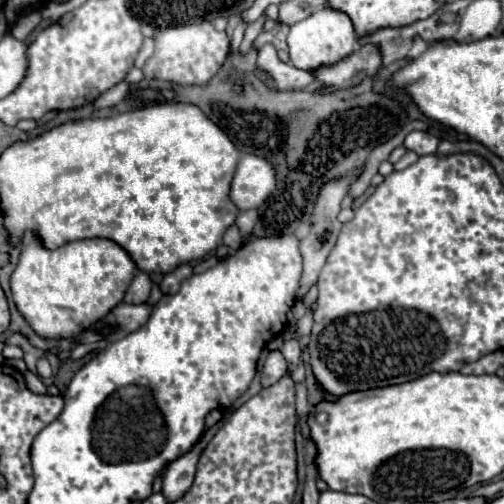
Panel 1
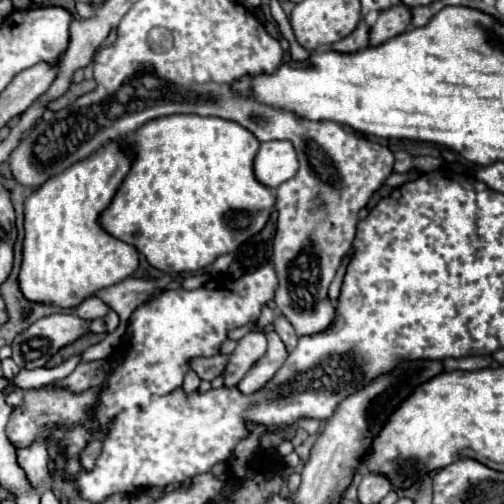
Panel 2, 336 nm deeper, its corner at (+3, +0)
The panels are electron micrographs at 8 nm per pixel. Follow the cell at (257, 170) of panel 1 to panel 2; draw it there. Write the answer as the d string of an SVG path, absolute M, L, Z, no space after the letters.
M268 141L260 145L254 159L254 173L260 183L276 189L298 171L298 155L290 141Z

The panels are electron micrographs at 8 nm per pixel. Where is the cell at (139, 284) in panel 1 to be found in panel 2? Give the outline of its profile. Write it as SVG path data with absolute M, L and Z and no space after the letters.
M88 297L76 307L76 315L88 323L98 317L104 317L106 313L108 313L108 305L104 305L98 297Z

